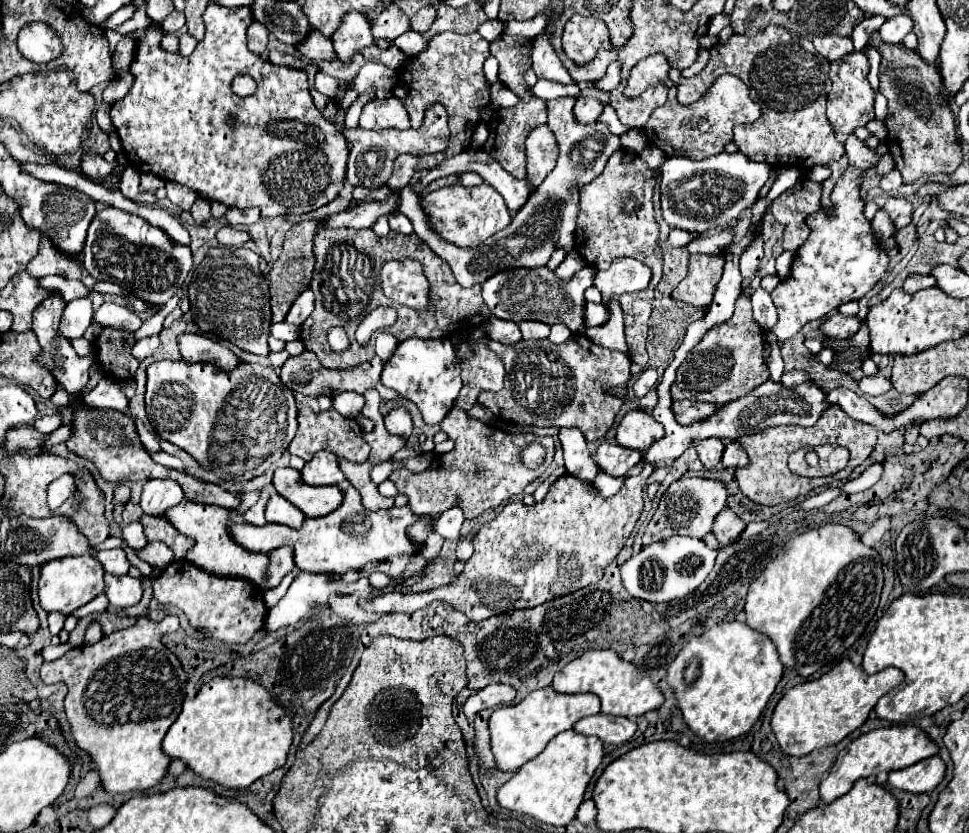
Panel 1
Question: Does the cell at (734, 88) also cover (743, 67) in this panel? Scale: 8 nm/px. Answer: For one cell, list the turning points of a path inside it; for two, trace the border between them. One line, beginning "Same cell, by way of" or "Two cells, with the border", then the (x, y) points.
Two cells, with the border (707, 93), (718, 77), (725, 74), (734, 74), (747, 85), (749, 96), (757, 104)

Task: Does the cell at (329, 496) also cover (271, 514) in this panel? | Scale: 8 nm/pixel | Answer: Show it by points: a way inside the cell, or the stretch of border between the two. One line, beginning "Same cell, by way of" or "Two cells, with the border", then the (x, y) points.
Two cells, with the border (274, 491), (282, 495), (284, 499), (290, 501), (292, 505), (298, 507), (298, 509), (300, 509), (300, 511), (304, 513), (305, 518)

